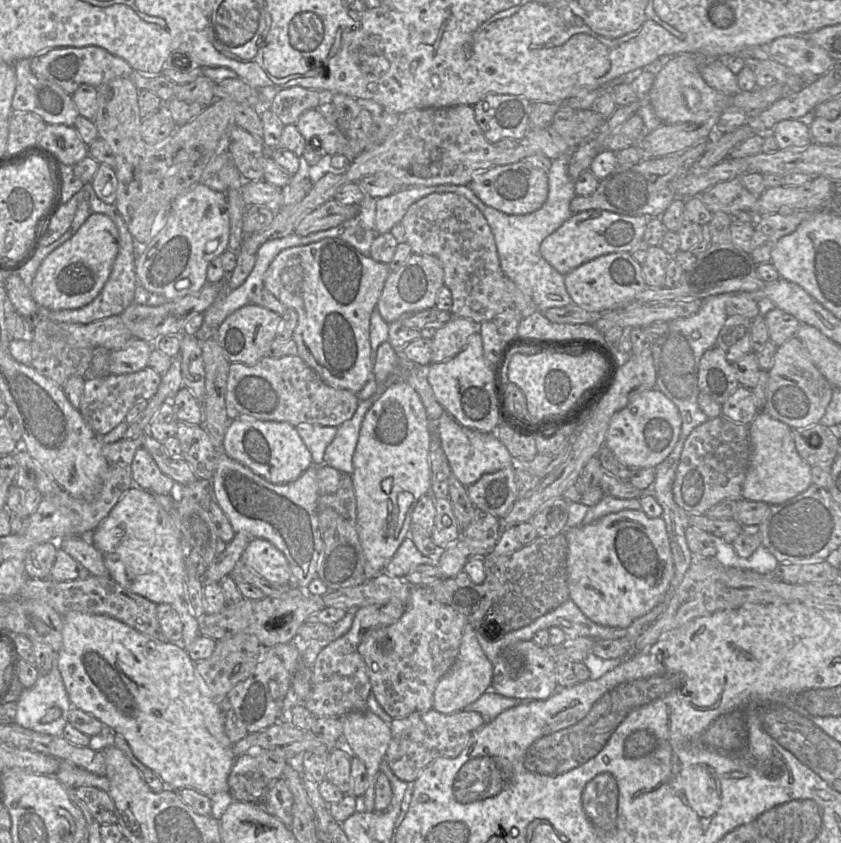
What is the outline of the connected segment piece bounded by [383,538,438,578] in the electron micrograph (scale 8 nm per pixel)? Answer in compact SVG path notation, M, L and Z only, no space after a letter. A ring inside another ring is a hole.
M406 538L393 558L385 565L383 572L390 576L404 578L417 566L437 566L437 562L436 557L424 555L409 538Z

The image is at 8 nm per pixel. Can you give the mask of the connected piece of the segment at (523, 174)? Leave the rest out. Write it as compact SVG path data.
M523 161L494 166L477 174L467 185L486 205L511 215L525 215L538 210L548 196L547 172Z

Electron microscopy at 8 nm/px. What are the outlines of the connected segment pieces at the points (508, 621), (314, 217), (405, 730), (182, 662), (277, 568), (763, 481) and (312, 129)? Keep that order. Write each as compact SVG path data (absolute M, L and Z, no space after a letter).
M564 535L538 537L520 550L501 555L486 555L483 559L486 577L481 583L473 581L472 577L463 571L454 577L443 578L434 583L429 587L429 591L439 602L460 613L476 630L488 633L487 639L494 642L511 631L530 625L539 617L570 600L567 582L567 556L568 545Z
M330 200L307 215L296 227L294 234L308 235L340 226L355 218L359 213L358 205L342 204Z
M466 709L451 714L430 710L414 712L406 717L395 717L389 723L391 741L386 752L385 763L397 778L410 784L434 760L458 756L472 734L487 721L481 714Z
M71 611L63 615L62 646L57 652L55 666L59 669L65 688L72 704L87 713L92 714L103 724L113 728L129 744L134 756L146 767L153 770L172 790L181 788L195 789L207 796L228 792L228 777L236 759L233 743L224 729L224 719L221 713L220 701L223 695L215 695L207 685L196 667L197 661L189 656L180 643L162 642L135 630L133 627L106 615L94 615Z
M250 539L240 562L271 582L290 585L291 570L286 557L265 539Z
M760 411L749 425L751 457L742 487L742 497L763 501L769 505L782 504L812 485L812 466L798 453L794 429Z
M310 109L304 112L297 120L295 126L301 133L301 135L306 139L306 141L311 138L316 138L319 141L319 148L322 149L324 154L337 155L340 154L349 162L352 162L357 155L353 158L353 147L351 146L349 140L344 136L344 134L339 131L339 129L333 125L318 109Z

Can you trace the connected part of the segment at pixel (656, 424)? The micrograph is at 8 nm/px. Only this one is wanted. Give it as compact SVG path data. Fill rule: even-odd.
M657 389L635 395L611 418L604 446L629 468L655 469L673 451L682 427L682 417L676 405Z

